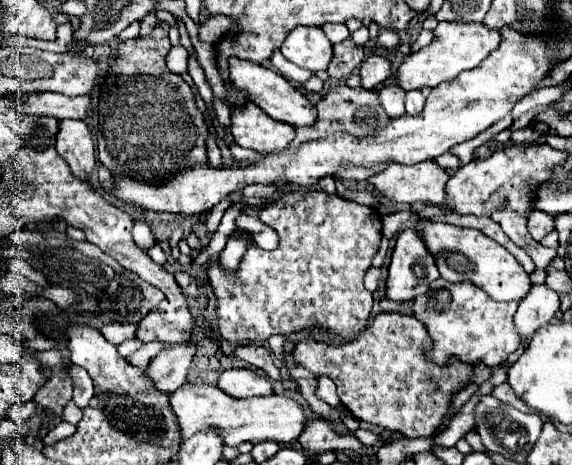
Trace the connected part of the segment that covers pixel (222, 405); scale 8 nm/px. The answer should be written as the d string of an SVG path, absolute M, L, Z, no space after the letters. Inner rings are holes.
M183 384L171 394L171 406L177 414L183 438L191 438L195 432L205 430L207 426L217 426L225 434L227 446L239 446L241 442L263 442L273 440L279 444L295 442L307 426L305 408L289 396L269 394L261 398L231 398L217 386L193 386Z

